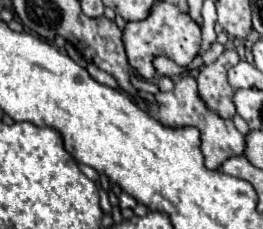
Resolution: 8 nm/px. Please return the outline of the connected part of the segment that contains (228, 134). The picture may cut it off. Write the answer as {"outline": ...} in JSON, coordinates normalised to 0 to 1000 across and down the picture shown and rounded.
{"outline":[[[692,332],[662,393],[646,402],[608,402],[593,410],[593,437],[608,454],[608,498],[601,498],[601,533],[616,550],[639,559],[700,559],[700,550],[738,550],[760,568],[760,655],[776,672],[783,699],[783,734],[821,742],[852,699],[882,690],[882,681],[913,681],[928,664],[928,585],[913,585],[897,568],[897,550],[882,541],[882,524],[837,524],[806,480],[791,480],[776,463],[776,445],[760,437],[753,384],[745,384],[745,349],[730,332]]]}

